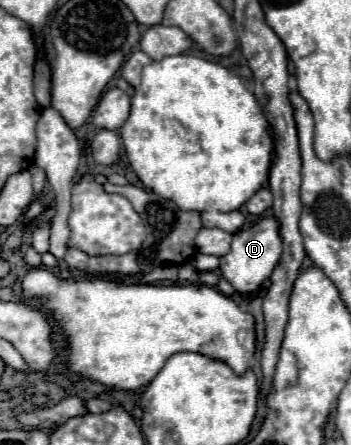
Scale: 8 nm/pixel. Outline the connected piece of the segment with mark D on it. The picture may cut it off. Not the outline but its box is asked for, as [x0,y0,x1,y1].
[220,217,282,293]

